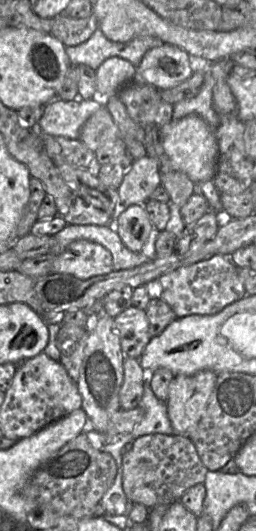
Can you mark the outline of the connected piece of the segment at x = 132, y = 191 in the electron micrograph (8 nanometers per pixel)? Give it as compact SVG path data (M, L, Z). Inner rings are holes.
M148 155L133 161L117 188L120 207L144 204L161 184L159 162Z

